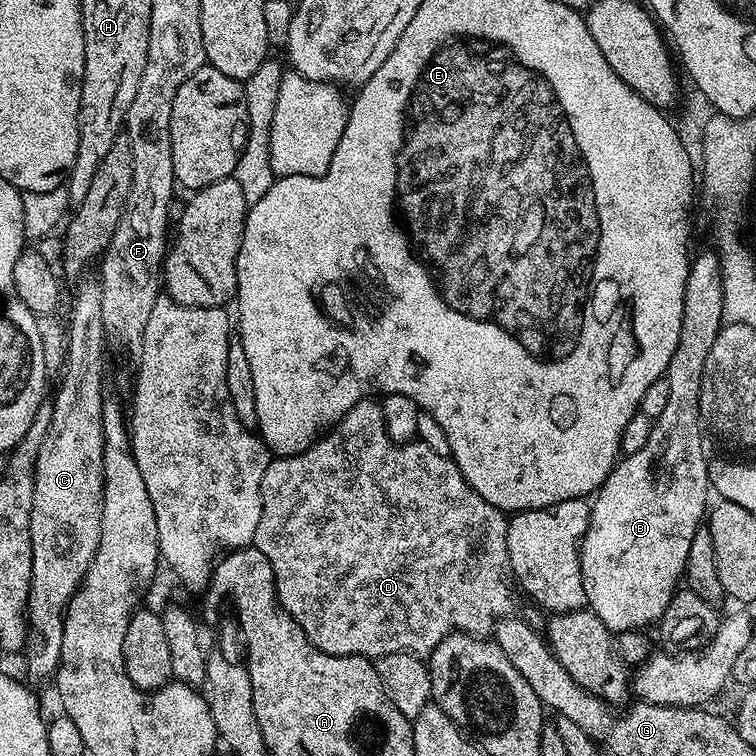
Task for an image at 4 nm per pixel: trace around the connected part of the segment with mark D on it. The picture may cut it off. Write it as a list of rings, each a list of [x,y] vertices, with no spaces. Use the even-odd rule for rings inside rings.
[[[369,398],[350,406],[350,410],[346,410],[346,414],[331,431],[321,436],[306,451],[293,456],[276,456],[269,459],[266,474],[262,474],[262,518],[258,518],[254,546],[262,550],[262,554],[266,554],[266,562],[270,562],[270,570],[274,570],[276,597],[280,599],[280,605],[288,611],[290,618],[294,618],[294,622],[298,622],[308,641],[318,650],[335,656],[384,656],[375,661],[376,673],[379,674],[382,686],[388,691],[394,706],[397,706],[404,717],[413,720],[422,710],[422,706],[432,700],[432,679],[427,663],[408,652],[417,652],[421,658],[427,657],[438,646],[438,642],[442,642],[442,638],[454,631],[487,637],[498,621],[513,611],[513,585],[510,583],[506,546],[508,521],[509,517],[505,513],[490,506],[490,502],[486,502],[486,498],[482,498],[482,494],[478,494],[478,490],[474,490],[470,482],[466,482],[466,478],[451,458],[434,454],[430,446],[419,442],[394,443],[386,430],[379,403]]]

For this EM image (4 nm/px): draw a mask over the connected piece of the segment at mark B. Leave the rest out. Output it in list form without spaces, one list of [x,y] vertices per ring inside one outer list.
[[[708,250],[697,260],[695,257],[688,270],[688,281],[684,287],[682,330],[678,334],[678,346],[670,358],[666,373],[666,379],[670,382],[668,404],[654,421],[646,446],[642,446],[638,454],[624,456],[612,469],[600,491],[595,493],[591,501],[590,526],[580,542],[584,599],[590,611],[602,618],[604,625],[613,634],[644,630],[647,629],[647,624],[655,625],[660,621],[684,575],[686,554],[690,554],[690,538],[694,538],[705,519],[706,509],[710,504],[710,460],[709,457],[704,457],[704,440],[700,437],[700,402],[706,391],[706,362],[710,358],[710,350],[714,350],[714,338],[718,338],[725,323],[720,257],[715,251]]]

